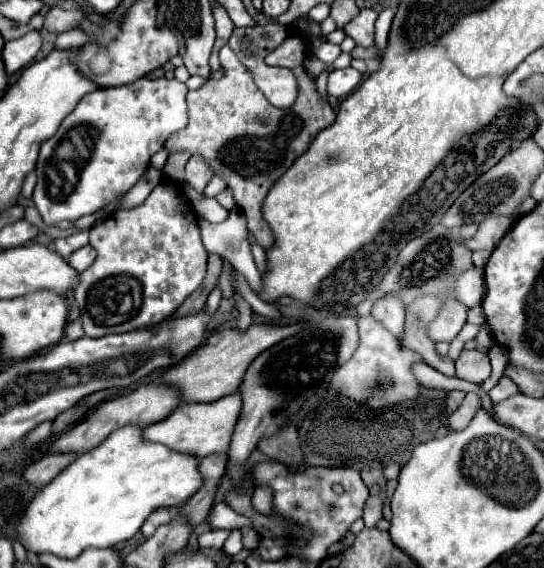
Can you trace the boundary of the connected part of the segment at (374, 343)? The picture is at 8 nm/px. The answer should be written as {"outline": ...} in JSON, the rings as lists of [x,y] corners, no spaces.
{"outline":[[[371,314],[359,318],[357,324],[361,330],[361,346],[355,350],[353,358],[345,362],[345,366],[341,366],[337,374],[333,374],[327,388],[337,394],[347,394],[347,398],[361,400],[371,408],[415,400],[419,396],[421,384],[411,374],[411,364],[415,360],[421,360],[421,356],[403,350],[397,344],[397,338],[393,338],[393,334],[389,334],[389,330],[385,330],[385,326],[381,326],[381,322],[377,322]]]}

